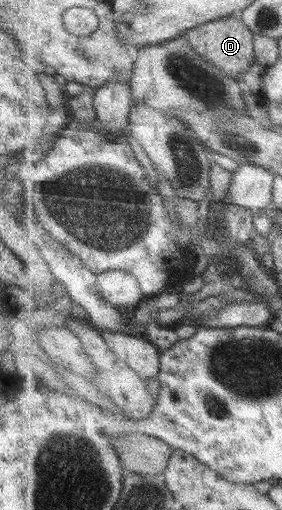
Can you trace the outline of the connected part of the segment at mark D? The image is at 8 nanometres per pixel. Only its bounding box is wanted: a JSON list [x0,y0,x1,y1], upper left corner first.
[187,16,258,83]

